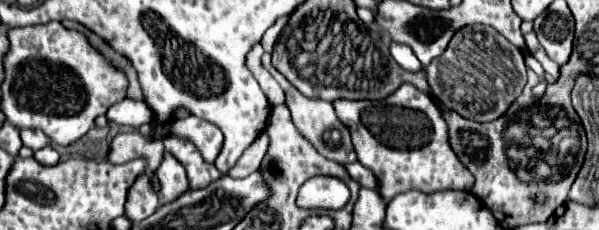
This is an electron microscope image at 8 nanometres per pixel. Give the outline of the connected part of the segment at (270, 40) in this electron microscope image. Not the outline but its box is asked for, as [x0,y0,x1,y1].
[261,16,289,52]

